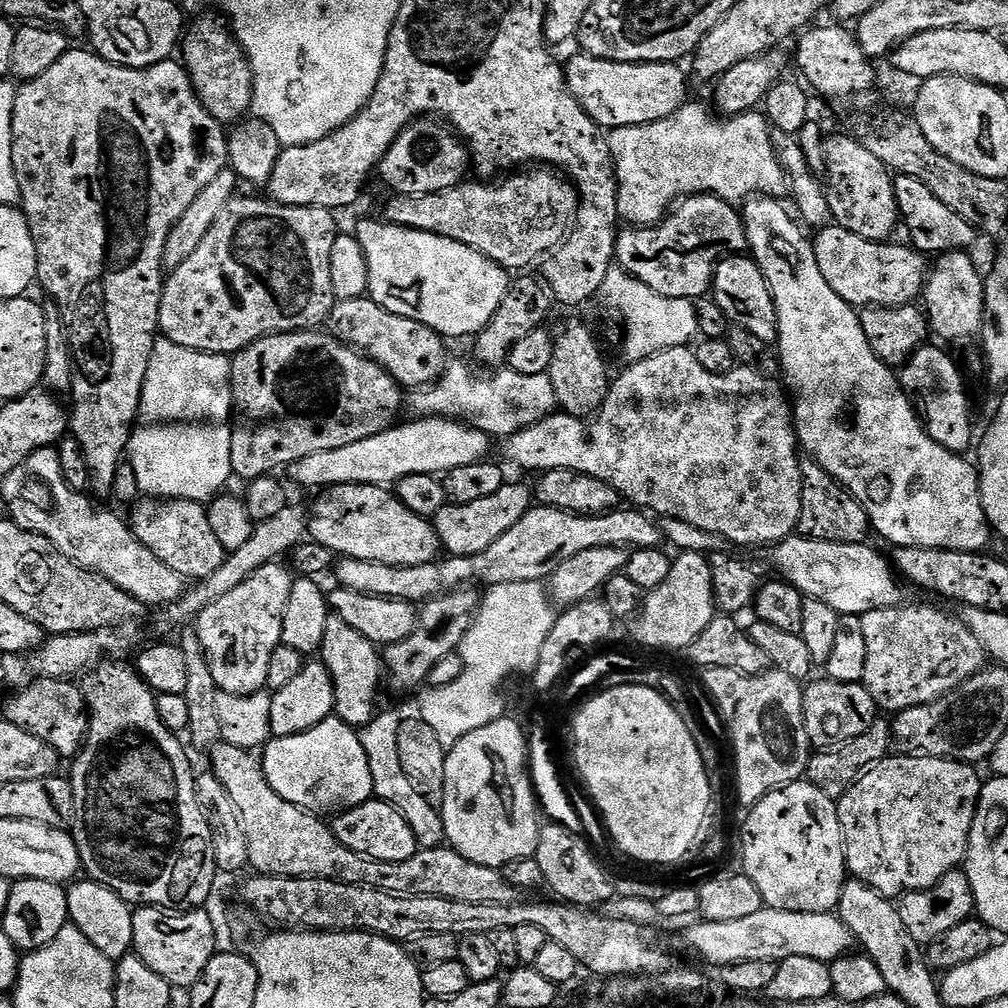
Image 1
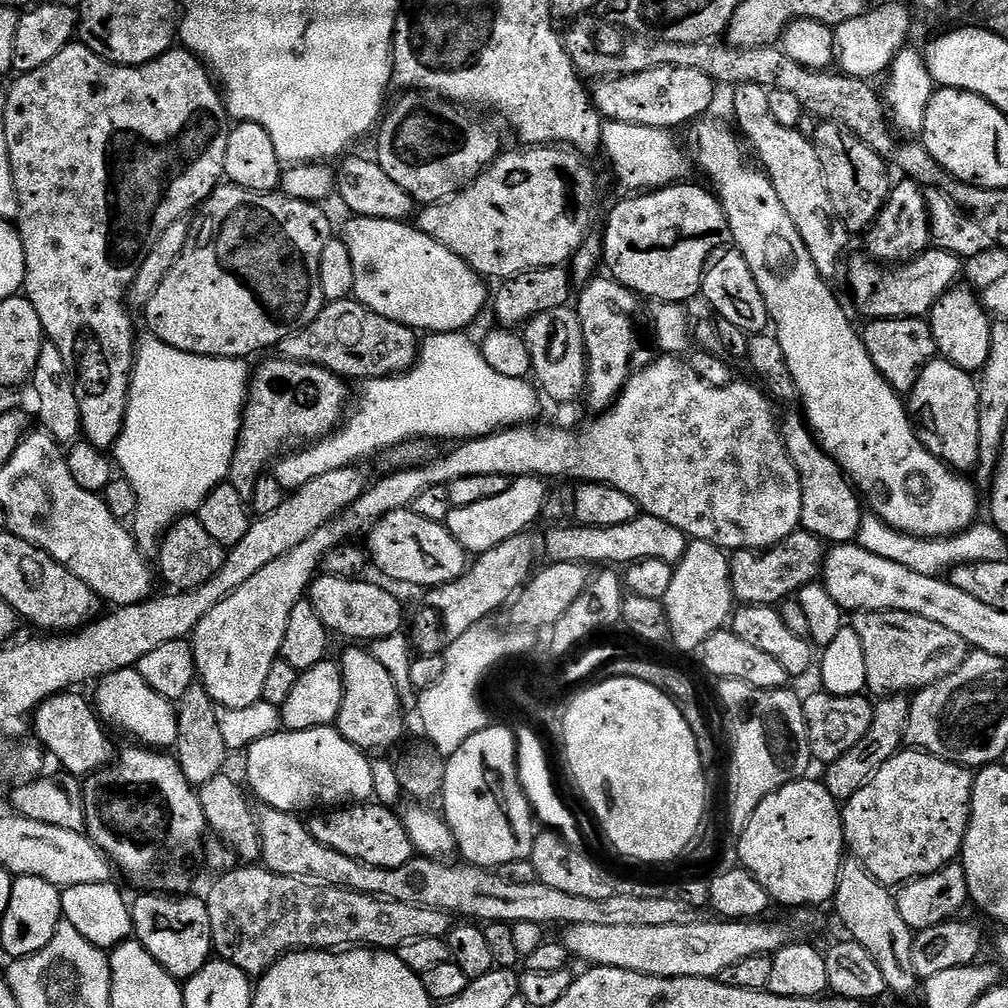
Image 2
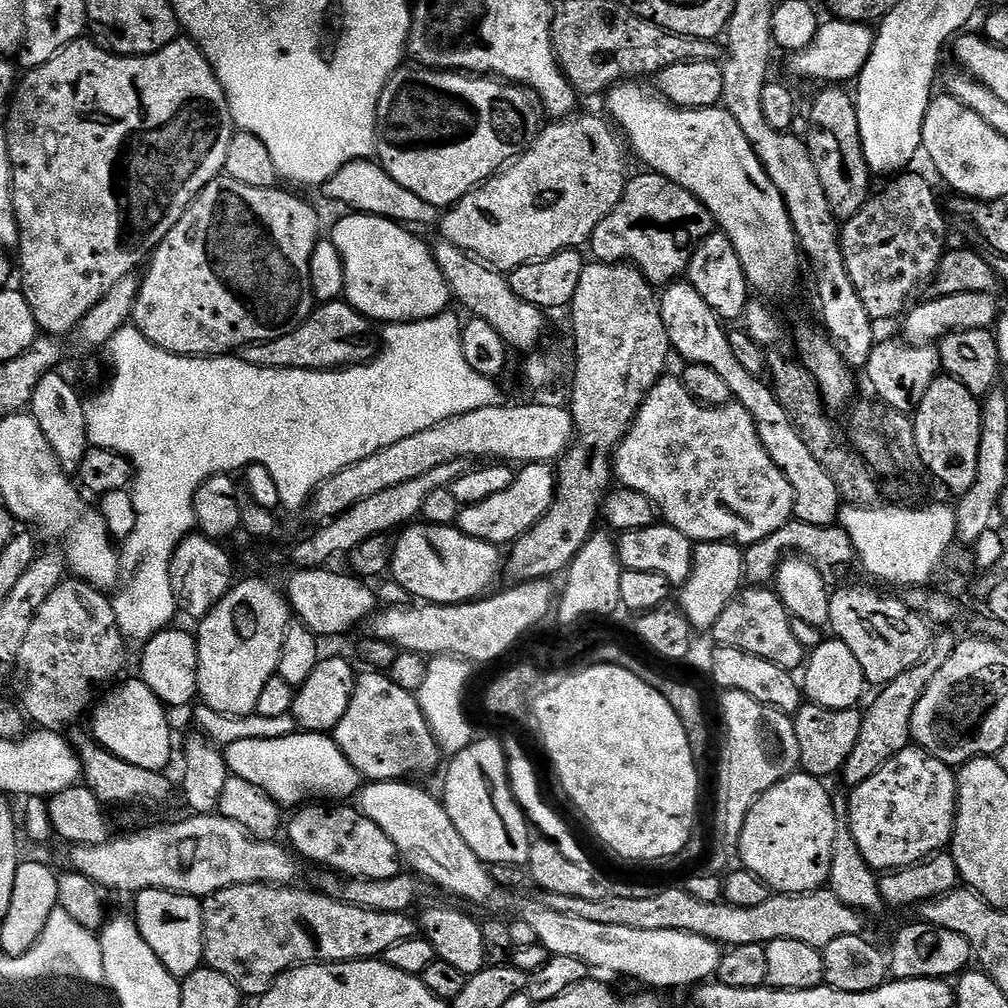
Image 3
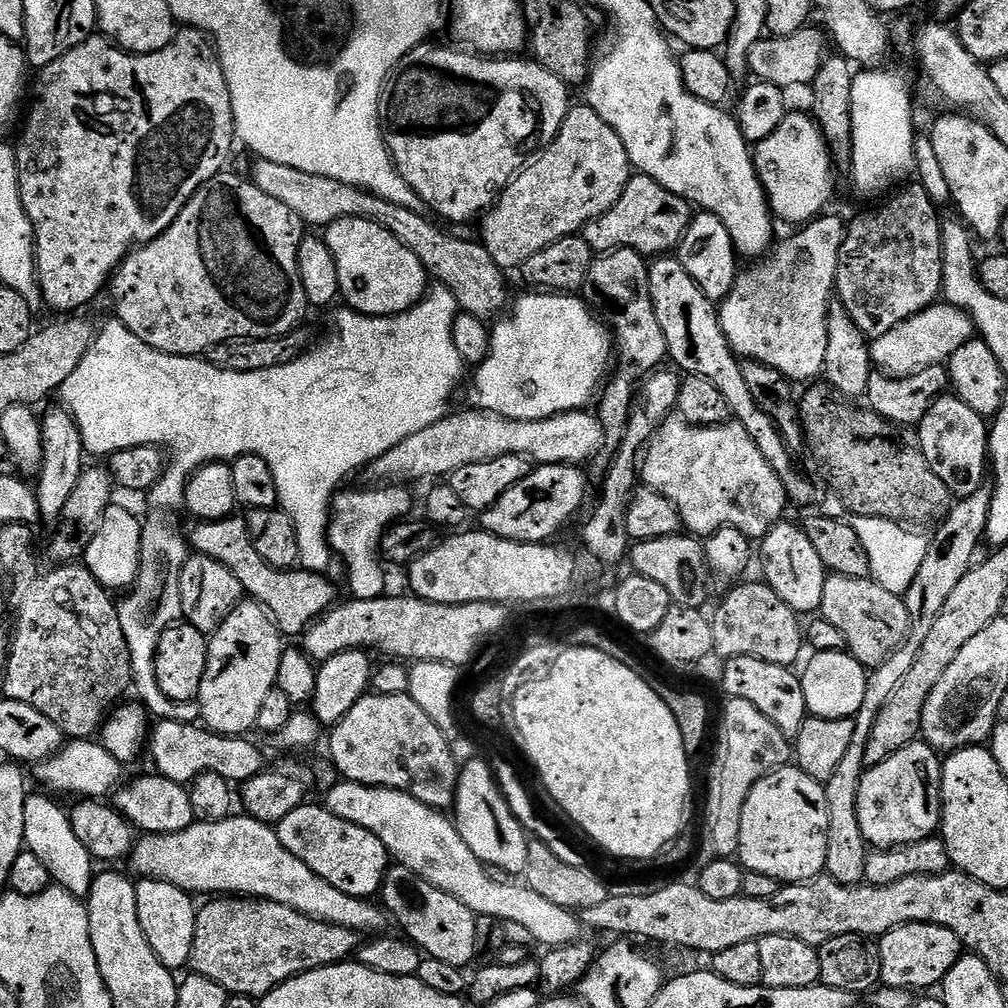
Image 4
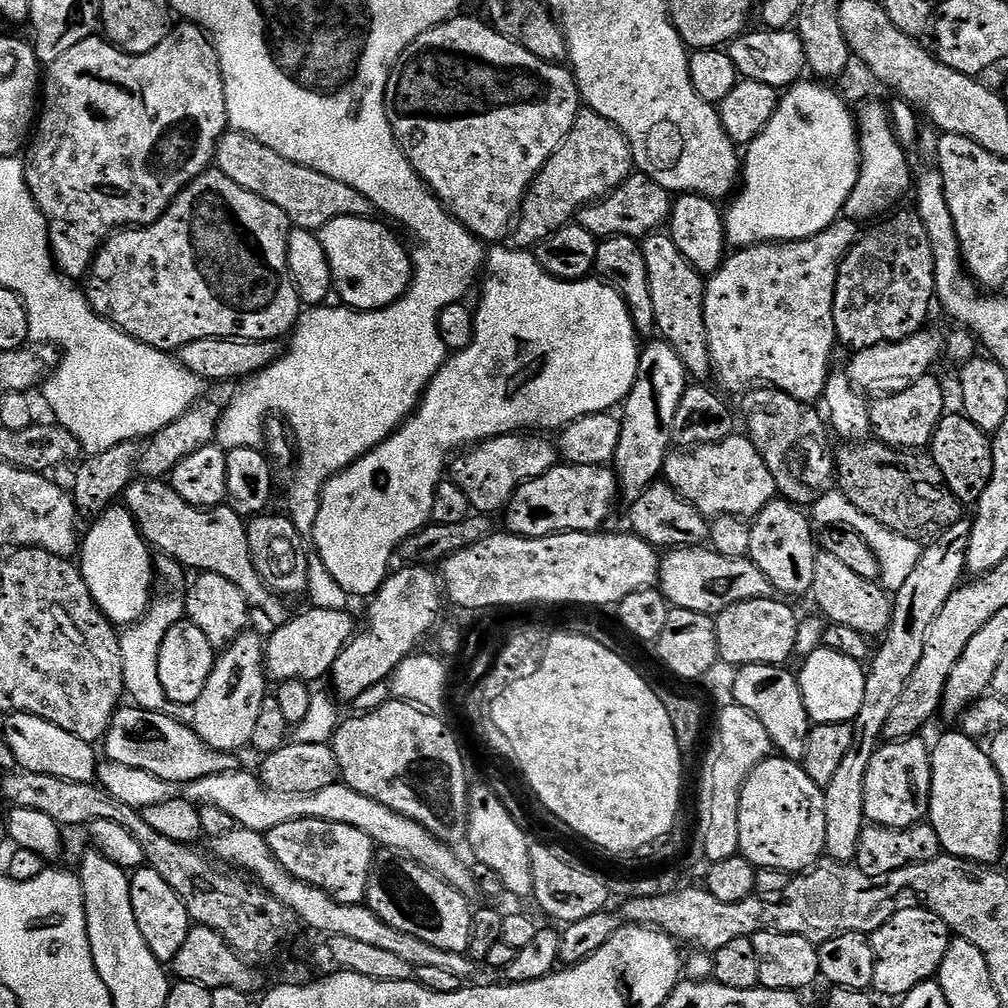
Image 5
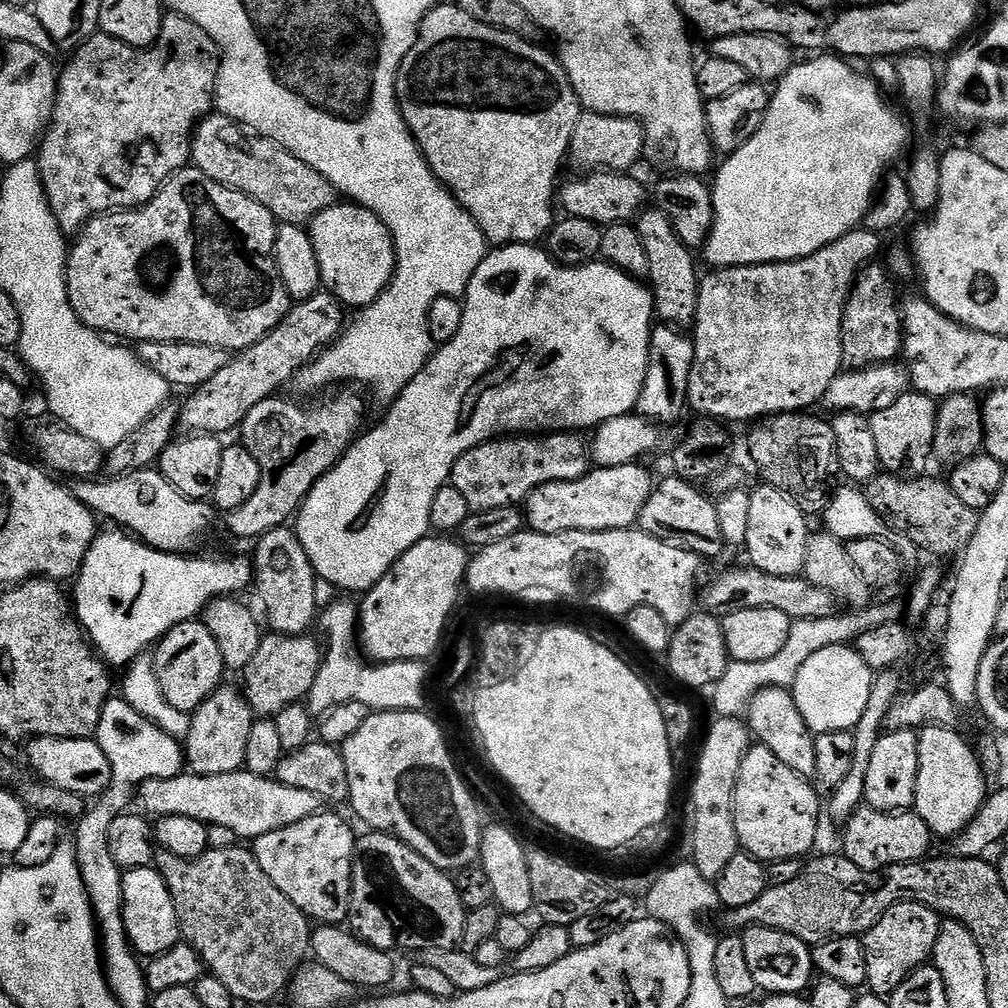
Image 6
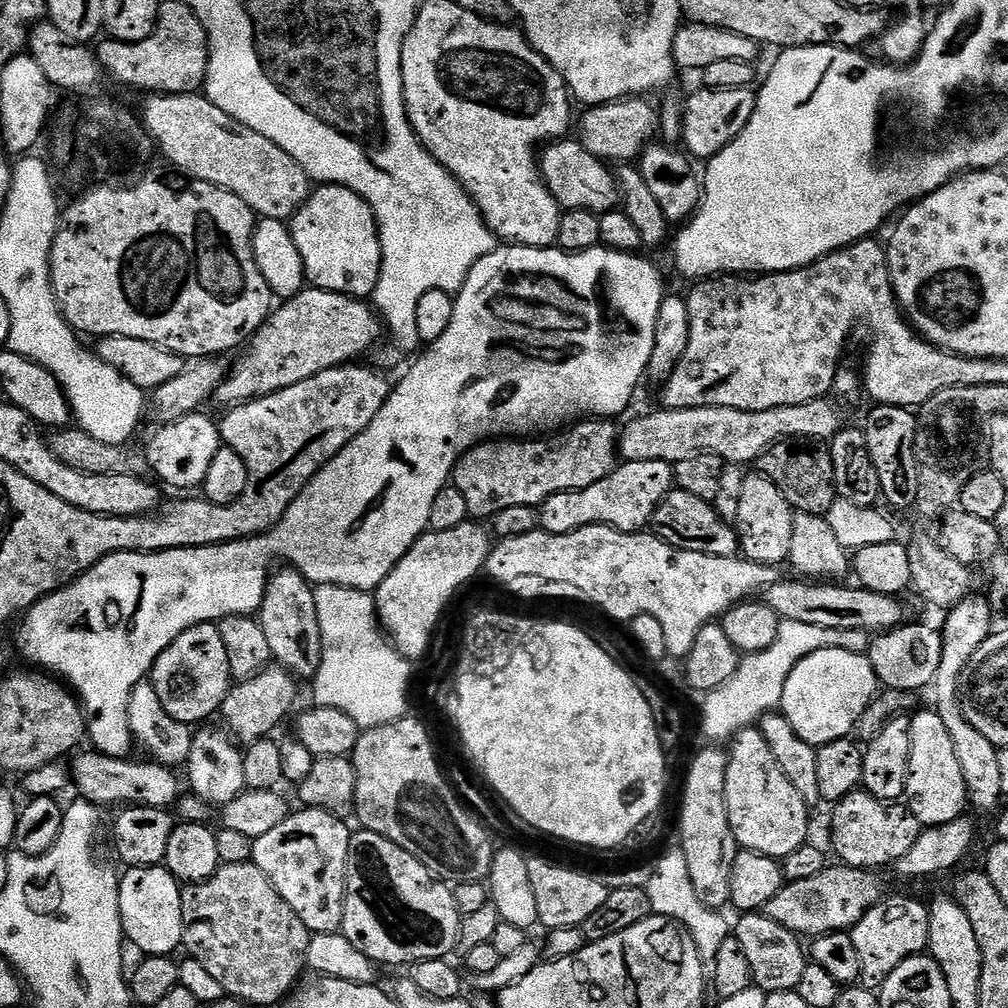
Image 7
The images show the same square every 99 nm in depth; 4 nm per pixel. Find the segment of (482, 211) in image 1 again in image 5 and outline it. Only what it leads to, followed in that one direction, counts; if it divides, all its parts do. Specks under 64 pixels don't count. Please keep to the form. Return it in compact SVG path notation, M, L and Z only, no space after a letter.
M591 110L581 111L580 115L576 117L574 126L570 130L570 134L566 134L566 138L558 146L558 150L552 155L546 162L546 166L542 166L542 170L534 178L534 182L528 187L528 193L524 195L523 201L520 205L520 211L518 213L518 223L514 228L514 236L516 232L516 241L514 241L515 247L520 250L528 250L537 244L541 244L542 241L547 238L551 232L555 232L557 228L563 228L565 224L569 223L575 217L576 213L580 209L585 208L588 204L595 204L596 201L607 196L609 192L612 192L621 182L623 182L627 176L633 175L634 165L632 163L632 151L628 145L628 139L621 134L618 129L612 125L606 118L602 118L597 112Z

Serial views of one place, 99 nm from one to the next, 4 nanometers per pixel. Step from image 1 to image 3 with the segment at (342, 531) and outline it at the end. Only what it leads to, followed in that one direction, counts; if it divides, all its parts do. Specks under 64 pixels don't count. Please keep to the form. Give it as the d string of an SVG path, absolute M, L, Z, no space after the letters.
M413 522L407 525L394 540L390 576L396 579L396 584L402 591L417 596L415 599L420 602L467 604L470 600L481 599L493 587L491 584L499 578L500 572L502 576L501 549L495 544L487 544L478 538L470 538L455 526Z

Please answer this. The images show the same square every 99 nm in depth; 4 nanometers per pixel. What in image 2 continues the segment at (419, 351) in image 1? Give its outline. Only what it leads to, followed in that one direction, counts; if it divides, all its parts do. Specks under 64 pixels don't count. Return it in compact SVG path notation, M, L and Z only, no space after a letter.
M349 298L325 303L324 309L318 318L314 318L314 322L310 322L310 326L291 332L280 341L278 352L285 360L317 364L349 381L364 382L407 372L416 363L420 350L421 341L416 340L416 336L417 329L382 318L382 314L374 314L374 310L359 300Z

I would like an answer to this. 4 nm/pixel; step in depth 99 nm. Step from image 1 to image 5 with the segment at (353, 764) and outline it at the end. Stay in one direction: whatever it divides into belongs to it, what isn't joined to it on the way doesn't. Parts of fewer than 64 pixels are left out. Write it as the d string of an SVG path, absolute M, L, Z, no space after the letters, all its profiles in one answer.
M121 706L116 709L102 747L108 751L106 756L109 760L122 766L153 772L154 775L163 776L165 780L181 786L198 778L235 772L238 768L237 757L233 753L216 752L206 746L206 742L198 738L191 726L174 718L166 718L166 714L158 714L155 710L135 706Z

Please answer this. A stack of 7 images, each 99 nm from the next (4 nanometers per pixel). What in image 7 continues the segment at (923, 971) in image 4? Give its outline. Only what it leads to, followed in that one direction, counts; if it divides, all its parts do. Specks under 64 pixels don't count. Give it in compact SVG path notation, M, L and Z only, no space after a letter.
M892 896L874 905L867 914L856 923L850 930L852 941L858 950L858 962L862 962L860 980L863 987L872 990L884 983L885 978L894 974L906 958L918 956L928 952L928 939L930 938L930 908L927 903L923 904L920 900L915 900L912 896Z

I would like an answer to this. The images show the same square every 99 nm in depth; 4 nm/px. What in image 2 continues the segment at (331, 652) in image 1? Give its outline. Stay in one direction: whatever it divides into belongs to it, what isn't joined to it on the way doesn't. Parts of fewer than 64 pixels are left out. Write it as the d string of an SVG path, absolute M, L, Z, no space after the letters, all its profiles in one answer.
M348 646L341 656L338 656L344 697L340 713L336 715L334 725L346 742L368 754L376 754L379 748L392 748L404 736L404 721L398 692L385 667L372 656L371 651L364 646Z

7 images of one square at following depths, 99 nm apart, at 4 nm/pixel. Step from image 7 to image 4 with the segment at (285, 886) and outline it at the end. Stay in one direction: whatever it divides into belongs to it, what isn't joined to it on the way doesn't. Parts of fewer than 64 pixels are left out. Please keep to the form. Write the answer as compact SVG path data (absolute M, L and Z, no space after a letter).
M323 803L300 804L275 829L282 846L294 858L306 862L318 878L330 882L334 890L342 890L347 896L372 898L383 889L384 877L390 872L390 857L386 846L382 846L382 838L370 834L370 830L362 830L362 826L354 826L354 822L346 822L346 818L338 818Z

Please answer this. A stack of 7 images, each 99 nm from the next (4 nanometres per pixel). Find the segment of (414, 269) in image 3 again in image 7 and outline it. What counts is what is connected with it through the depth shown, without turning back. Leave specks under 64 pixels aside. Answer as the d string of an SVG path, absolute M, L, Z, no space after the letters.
M337 184L317 187L290 221L294 244L302 254L307 283L313 288L368 298L375 293L382 270L382 246L376 215L354 190Z

